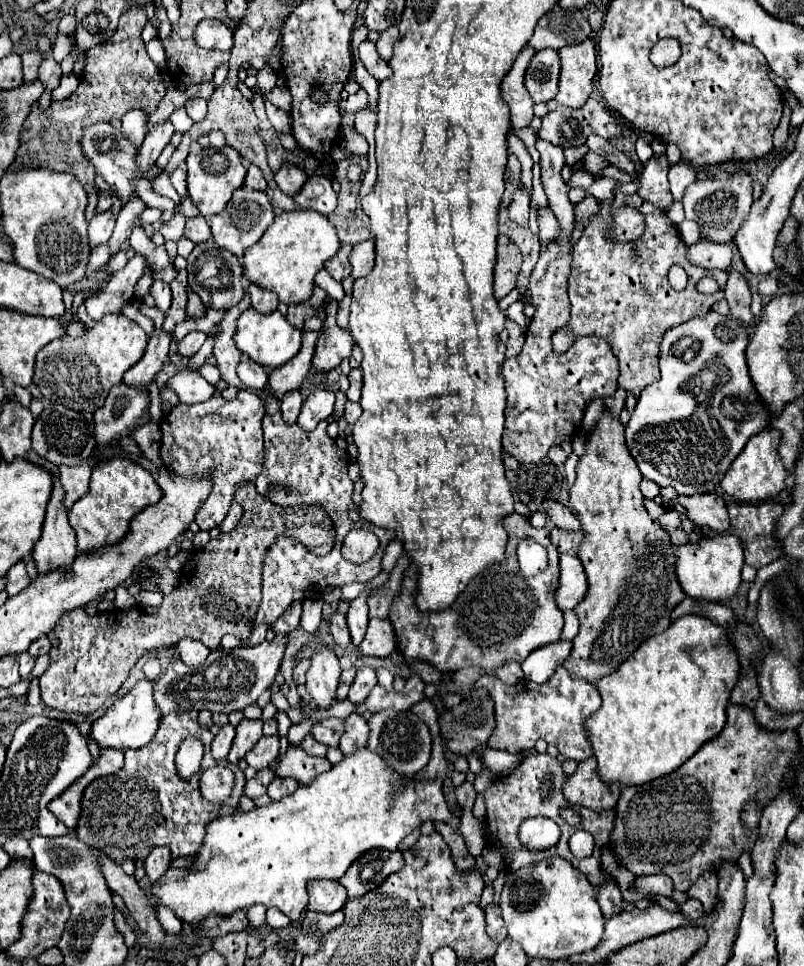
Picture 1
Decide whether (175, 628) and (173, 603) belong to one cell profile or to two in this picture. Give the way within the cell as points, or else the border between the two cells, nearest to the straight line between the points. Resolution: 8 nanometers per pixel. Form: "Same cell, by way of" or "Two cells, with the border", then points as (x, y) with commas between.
Same cell, by way of (179, 614)

